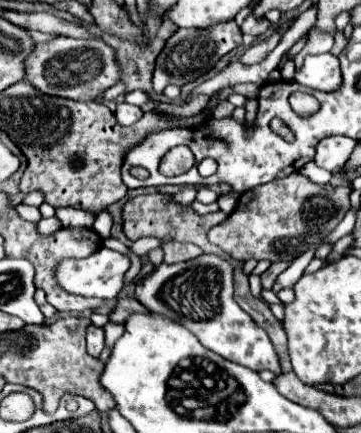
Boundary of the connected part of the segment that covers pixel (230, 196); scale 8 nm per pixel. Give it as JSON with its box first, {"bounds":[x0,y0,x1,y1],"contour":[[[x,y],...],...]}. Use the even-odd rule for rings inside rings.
{"bounds":[217,191,239,215],"contour":[[[233,191],[233,193],[227,193],[227,195],[221,195],[219,201],[217,201],[217,203],[219,203],[219,209],[221,209],[225,215],[229,215],[229,213],[233,211],[233,207],[237,205],[237,197],[239,197],[239,193],[235,193],[235,191]]]}

